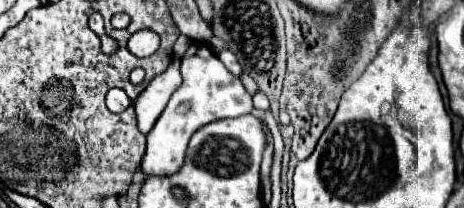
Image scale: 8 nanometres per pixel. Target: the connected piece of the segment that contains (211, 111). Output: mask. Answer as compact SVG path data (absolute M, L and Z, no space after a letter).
M192 42L190 48L186 50L186 56L182 56L182 78L184 78L182 86L172 94L166 110L160 114L154 128L146 136L148 138L146 154L140 164L144 178L172 176L180 172L186 158L190 136L198 128L220 118L244 116L250 114L252 110L252 98L242 86L242 82L226 70L222 60L204 42Z

